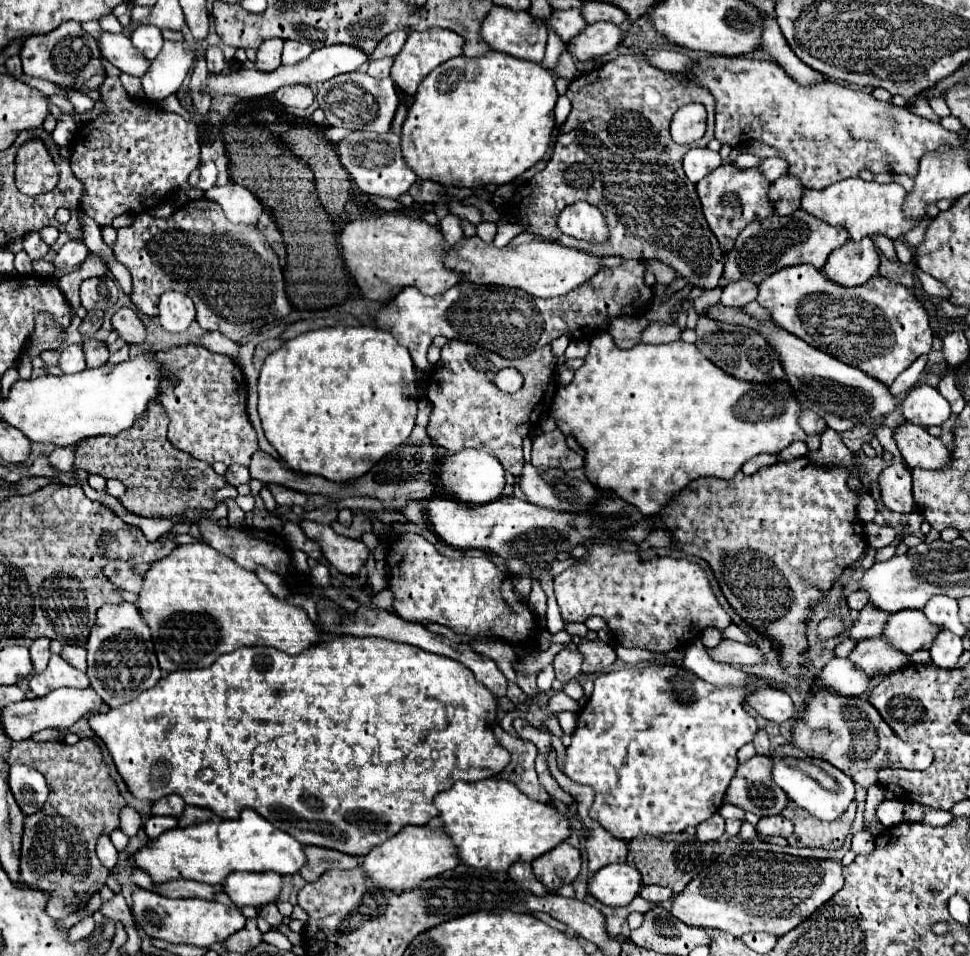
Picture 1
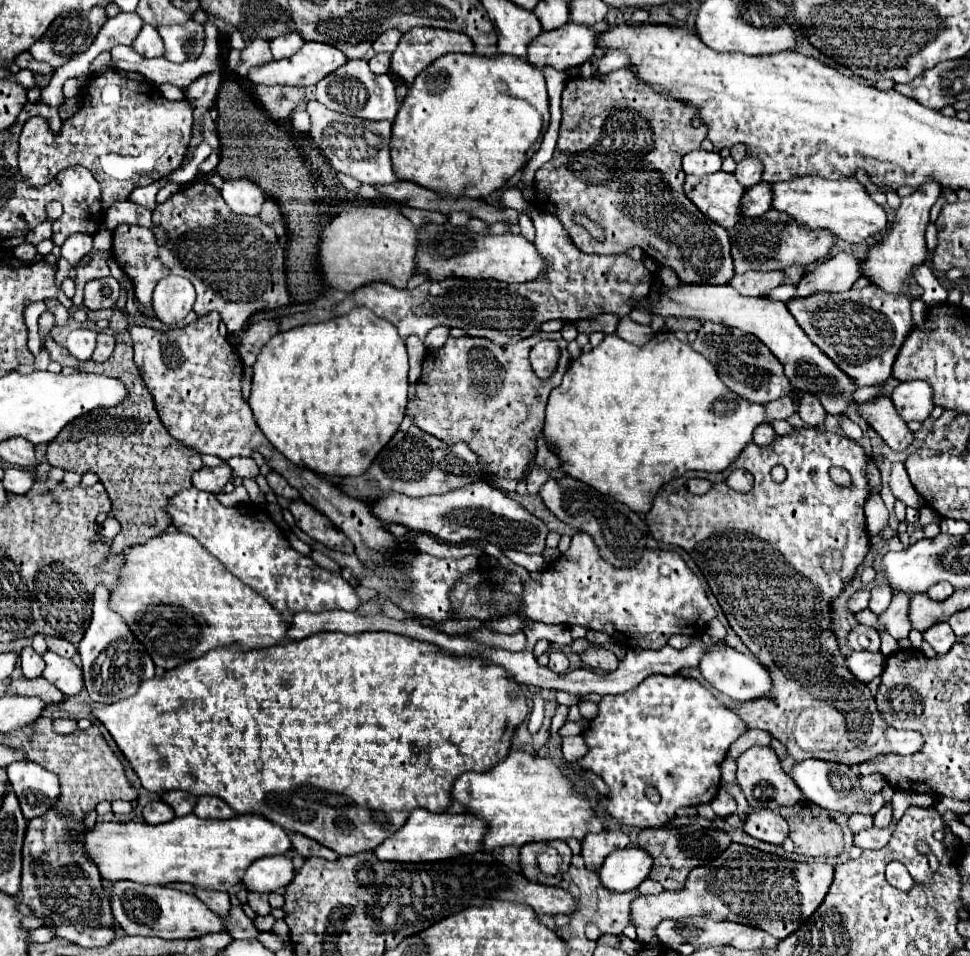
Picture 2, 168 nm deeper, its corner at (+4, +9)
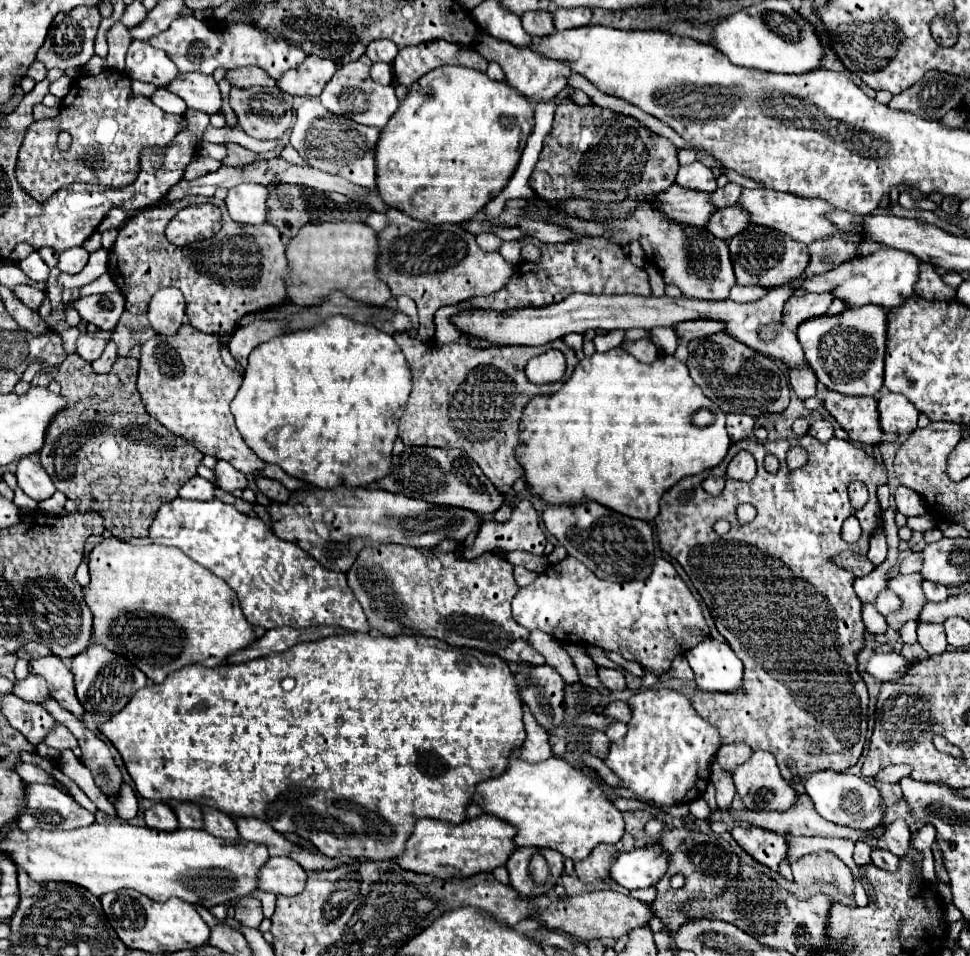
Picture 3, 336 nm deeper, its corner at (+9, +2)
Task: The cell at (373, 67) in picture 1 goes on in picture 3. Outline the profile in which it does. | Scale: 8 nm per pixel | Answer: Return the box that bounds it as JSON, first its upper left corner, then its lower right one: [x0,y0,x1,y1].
[372,63,392,85]

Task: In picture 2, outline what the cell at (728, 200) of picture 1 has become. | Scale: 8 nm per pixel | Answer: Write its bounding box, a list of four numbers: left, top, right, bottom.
[685,172,745,230]

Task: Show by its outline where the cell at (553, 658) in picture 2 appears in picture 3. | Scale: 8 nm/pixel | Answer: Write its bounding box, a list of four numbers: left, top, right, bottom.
[520,665,566,733]

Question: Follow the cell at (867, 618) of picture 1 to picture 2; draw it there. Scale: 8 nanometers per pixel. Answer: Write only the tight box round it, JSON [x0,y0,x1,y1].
[869,584,891,614]

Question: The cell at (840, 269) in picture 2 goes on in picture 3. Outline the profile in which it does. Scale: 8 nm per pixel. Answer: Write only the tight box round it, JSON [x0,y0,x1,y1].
[782,293,832,331]

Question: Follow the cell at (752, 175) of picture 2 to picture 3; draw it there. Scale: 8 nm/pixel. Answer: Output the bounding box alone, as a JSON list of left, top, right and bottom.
[710,183,742,209]

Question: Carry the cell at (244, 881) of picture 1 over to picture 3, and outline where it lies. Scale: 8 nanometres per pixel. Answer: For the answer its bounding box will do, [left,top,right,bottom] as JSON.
[260,857,308,895]

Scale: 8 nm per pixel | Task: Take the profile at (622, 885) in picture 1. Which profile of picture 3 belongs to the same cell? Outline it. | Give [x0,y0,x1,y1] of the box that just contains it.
[610,843,668,891]

